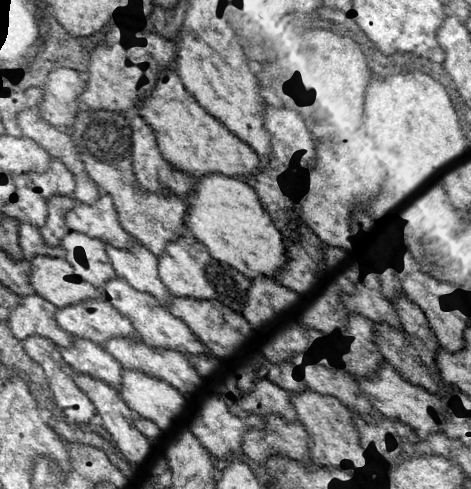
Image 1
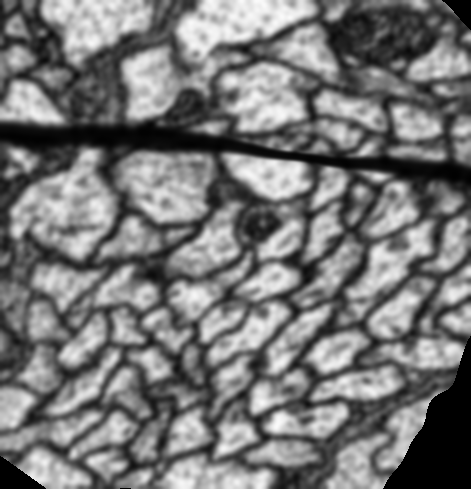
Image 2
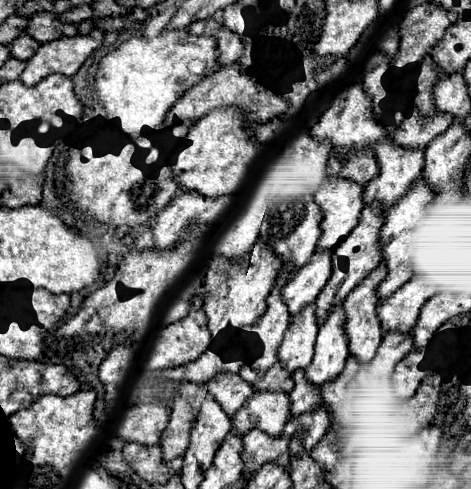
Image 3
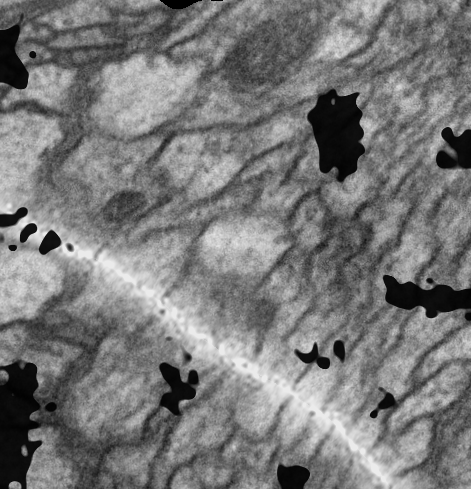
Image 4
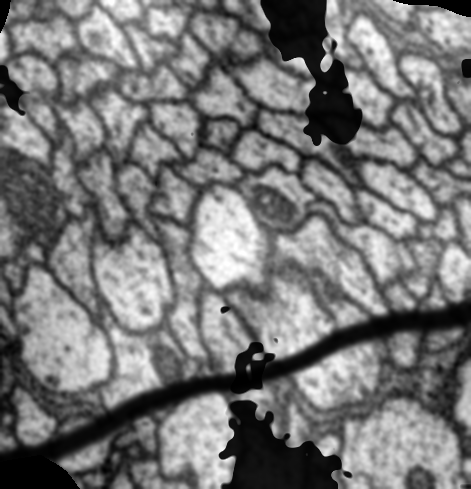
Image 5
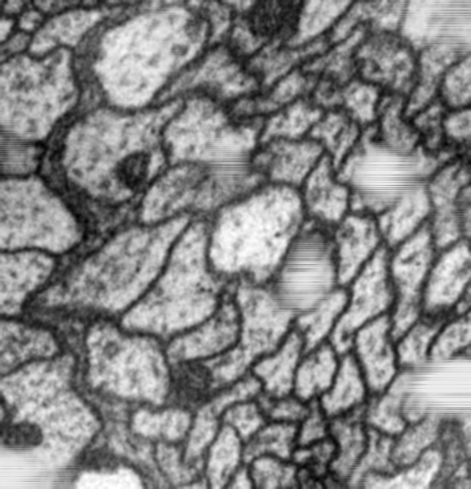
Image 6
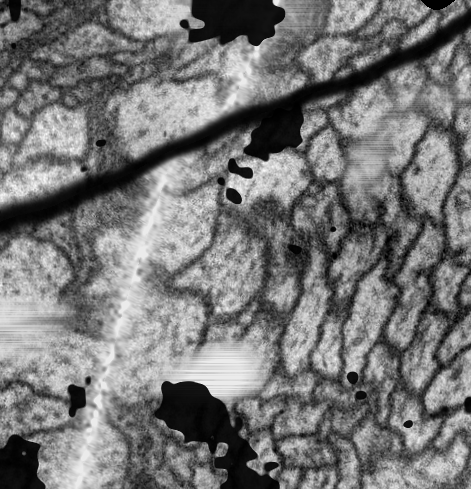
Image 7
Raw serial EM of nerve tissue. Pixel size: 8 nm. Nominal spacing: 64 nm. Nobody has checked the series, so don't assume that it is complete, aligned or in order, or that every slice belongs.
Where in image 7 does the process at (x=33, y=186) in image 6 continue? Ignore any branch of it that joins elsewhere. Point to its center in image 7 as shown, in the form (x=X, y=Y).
(x=31, y=280)

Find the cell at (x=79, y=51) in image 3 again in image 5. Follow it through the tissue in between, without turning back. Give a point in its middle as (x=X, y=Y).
(x=34, y=429)

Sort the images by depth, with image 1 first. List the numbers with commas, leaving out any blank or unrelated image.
1, 6, 3, 5, 2, 4, 7

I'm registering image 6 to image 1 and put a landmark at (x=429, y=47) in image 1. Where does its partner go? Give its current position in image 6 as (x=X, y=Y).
(x=57, y=63)

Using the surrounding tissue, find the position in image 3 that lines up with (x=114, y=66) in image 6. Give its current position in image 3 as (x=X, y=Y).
(x=110, y=95)

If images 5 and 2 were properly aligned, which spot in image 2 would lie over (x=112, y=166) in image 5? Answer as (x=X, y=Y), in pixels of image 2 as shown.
(x=362, y=129)

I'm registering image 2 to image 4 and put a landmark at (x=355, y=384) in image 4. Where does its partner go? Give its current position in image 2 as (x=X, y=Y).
(x=308, y=335)

